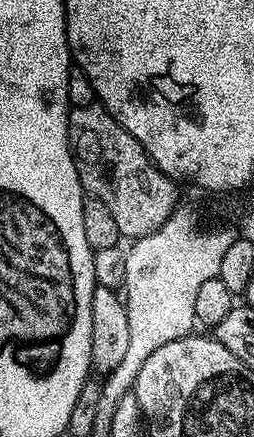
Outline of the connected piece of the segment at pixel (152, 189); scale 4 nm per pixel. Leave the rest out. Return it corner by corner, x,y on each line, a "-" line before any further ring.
93,104
69,109
68,147
72,149
85,195
102,200
110,208
121,239
135,240
154,233
177,208
177,183
153,164
142,144
103,106

